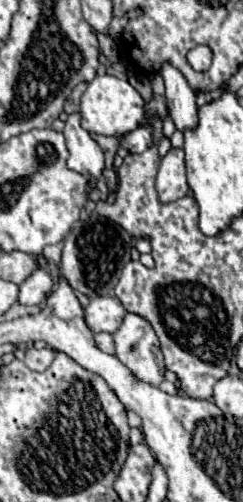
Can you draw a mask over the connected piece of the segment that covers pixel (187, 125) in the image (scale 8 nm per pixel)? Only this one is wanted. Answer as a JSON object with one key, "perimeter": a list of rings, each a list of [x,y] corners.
{"perimeter":[[[164,63],[160,75],[164,77],[168,111],[174,119],[176,129],[186,131],[196,127],[196,93],[188,85],[186,77],[172,63]]]}

